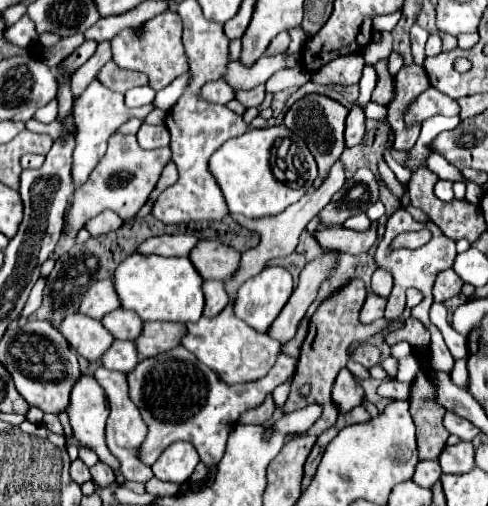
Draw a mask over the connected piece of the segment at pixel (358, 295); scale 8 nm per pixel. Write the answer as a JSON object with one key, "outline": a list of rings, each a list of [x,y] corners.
{"outline":[[[353,279],[349,285],[345,285],[339,293],[335,293],[333,297],[329,297],[325,303],[319,305],[319,309],[315,311],[315,315],[311,317],[309,321],[309,335],[305,337],[303,341],[303,347],[301,347],[301,357],[299,357],[299,363],[297,363],[297,373],[295,373],[295,383],[301,383],[305,381],[305,385],[311,387],[311,393],[309,397],[301,397],[299,395],[299,389],[297,385],[291,387],[291,393],[289,393],[289,399],[285,403],[285,413],[291,413],[295,409],[301,409],[305,405],[311,405],[311,403],[319,403],[323,405],[323,415],[313,423],[313,427],[307,431],[309,435],[321,435],[325,429],[329,429],[335,421],[337,421],[337,411],[333,409],[333,401],[331,401],[331,387],[335,383],[335,377],[337,373],[345,367],[345,363],[349,359],[357,359],[357,361],[363,361],[367,363],[367,369],[371,369],[373,365],[377,365],[377,361],[373,361],[373,353],[357,353],[351,351],[353,345],[357,343],[363,343],[367,341],[369,337],[375,337],[377,333],[385,331],[389,327],[389,319],[379,319],[377,323],[369,323],[369,325],[363,325],[359,323],[359,309],[361,309],[361,303],[365,301],[365,285],[357,279]]]}

